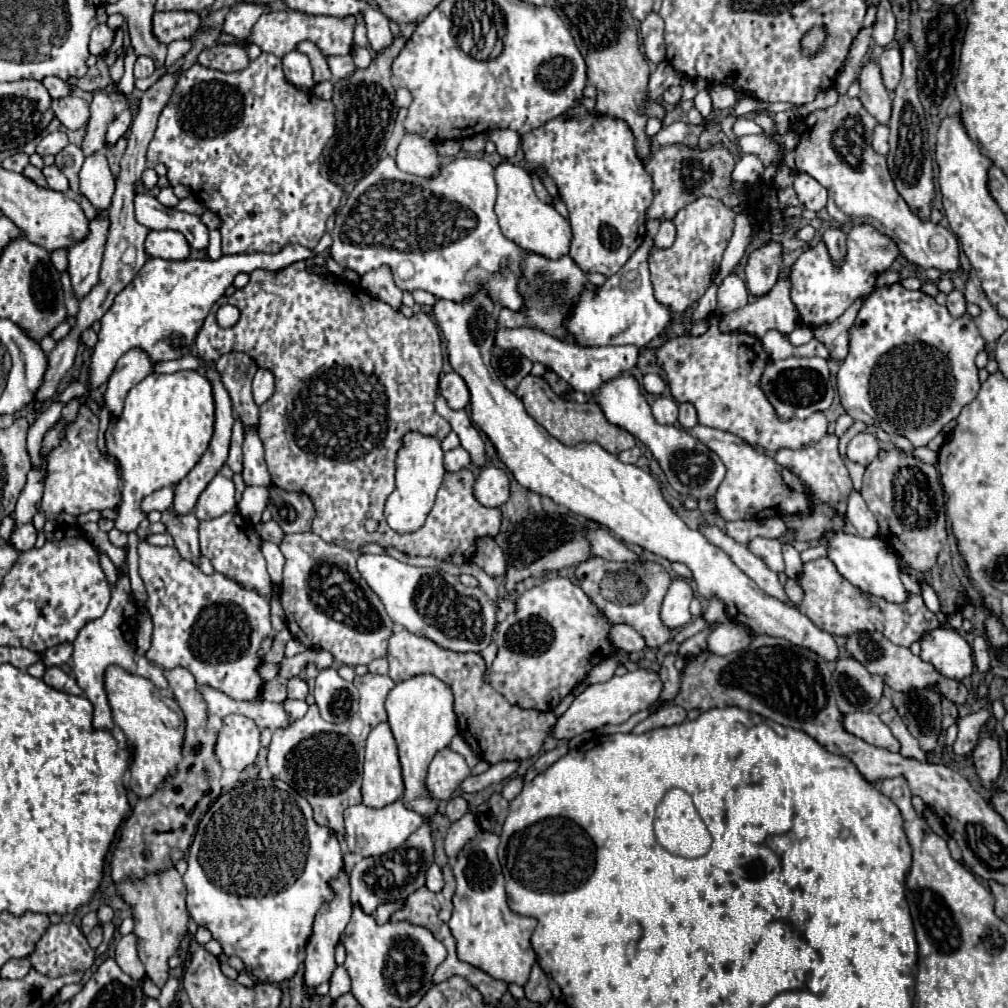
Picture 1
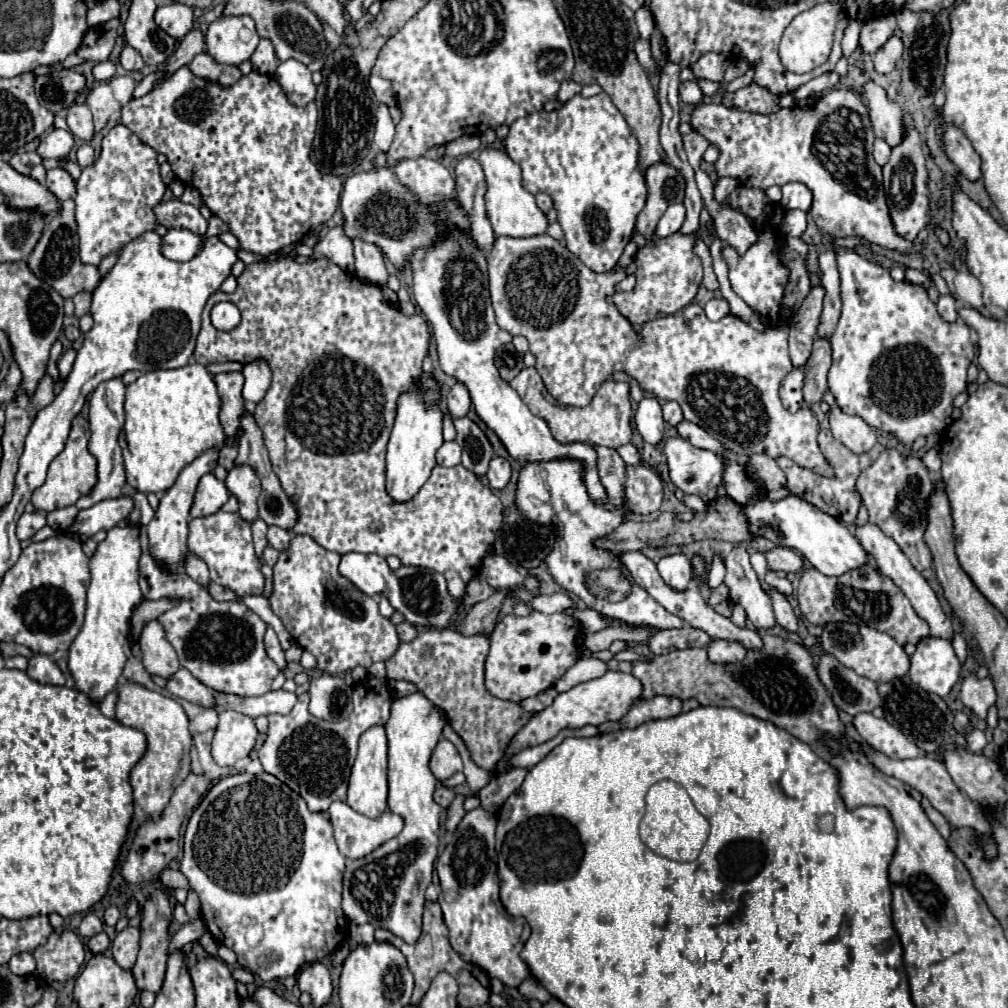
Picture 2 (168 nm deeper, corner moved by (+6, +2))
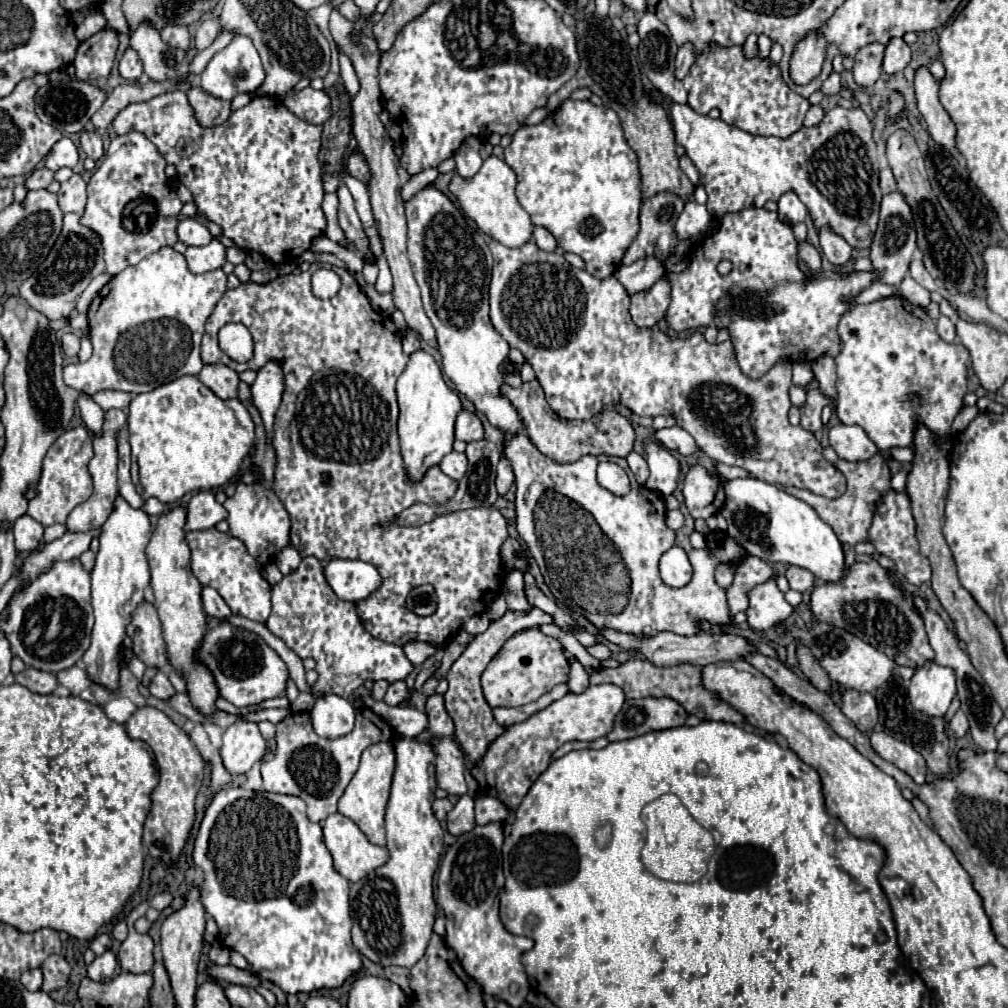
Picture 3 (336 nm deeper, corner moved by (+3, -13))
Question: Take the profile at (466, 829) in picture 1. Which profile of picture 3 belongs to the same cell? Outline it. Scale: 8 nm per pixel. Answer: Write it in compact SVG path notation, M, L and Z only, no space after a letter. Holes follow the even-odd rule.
M461 796L461 800L453 806L453 810L447 814L447 828L453 836L459 836L463 832L471 832L475 828L475 816L473 816L473 798Z

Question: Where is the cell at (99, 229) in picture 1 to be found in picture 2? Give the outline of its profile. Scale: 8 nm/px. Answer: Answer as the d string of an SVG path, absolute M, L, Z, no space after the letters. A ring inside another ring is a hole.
M116 125L102 141L102 153L92 167L84 169L78 179L76 223L80 239L80 261L98 265L108 253L120 251L140 233L156 227L152 207L160 203L166 185L160 179L156 151L142 145L140 139L124 125Z

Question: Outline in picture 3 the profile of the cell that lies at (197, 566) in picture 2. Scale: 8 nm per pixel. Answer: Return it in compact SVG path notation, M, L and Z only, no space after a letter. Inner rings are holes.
M203 588L201 596L203 596L203 608L205 608L205 612L207 612L209 618L225 620L225 618L231 616L229 606L225 604L225 600L213 588Z

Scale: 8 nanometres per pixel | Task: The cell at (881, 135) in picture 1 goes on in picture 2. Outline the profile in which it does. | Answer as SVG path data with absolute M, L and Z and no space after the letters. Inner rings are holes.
M876 139L874 141L874 159L878 165L884 165L888 161L888 153L890 153L890 145L884 139Z

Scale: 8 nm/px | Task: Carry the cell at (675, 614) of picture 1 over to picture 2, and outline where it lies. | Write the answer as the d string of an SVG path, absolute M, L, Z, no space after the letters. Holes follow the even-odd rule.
M668 555L658 563L664 583L676 591L686 591L692 581L692 565L684 555Z

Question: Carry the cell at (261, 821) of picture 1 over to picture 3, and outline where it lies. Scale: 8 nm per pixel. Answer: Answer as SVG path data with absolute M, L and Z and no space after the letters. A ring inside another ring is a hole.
M243 788L217 792L199 826L193 862L203 870L201 902L219 926L221 944L241 952L253 972L283 992L339 988L353 974L361 972L363 962L351 938L349 882L335 872L331 854L323 844L321 826L307 818L305 802L299 796L261 794Z

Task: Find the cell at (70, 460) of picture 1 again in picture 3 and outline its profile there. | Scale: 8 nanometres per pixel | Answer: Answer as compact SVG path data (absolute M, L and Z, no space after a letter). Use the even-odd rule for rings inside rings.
M83 426L63 432L55 440L55 444L49 448L49 452L43 460L41 480L35 486L37 494L29 500L27 514L31 518L35 518L37 522L41 522L43 526L51 526L55 522L65 524L69 512L77 504L83 504L93 492L91 474L87 470L87 464L89 464L91 458L93 458L93 440L91 440L91 436L87 434L87 430Z

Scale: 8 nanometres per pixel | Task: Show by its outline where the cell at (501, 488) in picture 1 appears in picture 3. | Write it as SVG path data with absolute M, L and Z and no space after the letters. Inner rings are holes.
M503 456L501 462L499 462L499 466L497 466L497 480L495 480L497 492L499 492L501 496L507 494L507 490L513 486L513 480L515 480L515 476L513 476L511 464L509 464L509 460Z

